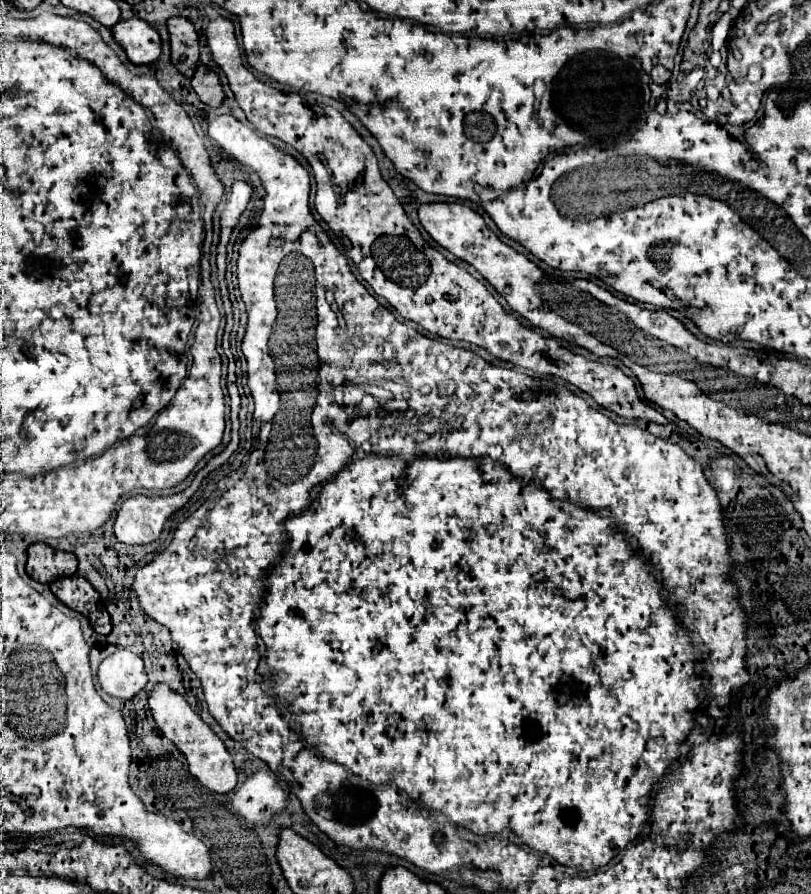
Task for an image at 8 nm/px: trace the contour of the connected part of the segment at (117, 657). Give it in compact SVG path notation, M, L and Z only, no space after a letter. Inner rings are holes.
M127 649L107 657L99 665L97 675L99 675L103 691L119 699L131 699L147 683L143 659Z

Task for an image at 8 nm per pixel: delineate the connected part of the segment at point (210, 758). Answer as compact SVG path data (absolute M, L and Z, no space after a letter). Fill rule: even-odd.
M157 683L155 689L149 693L149 707L161 733L167 739L171 739L177 745L177 749L187 757L191 775L197 777L201 785L205 785L215 793L233 791L233 787L237 785L237 773L229 751L225 749L223 741L209 729L209 725L203 723L201 717L187 705L187 701L177 691L173 691L167 683Z

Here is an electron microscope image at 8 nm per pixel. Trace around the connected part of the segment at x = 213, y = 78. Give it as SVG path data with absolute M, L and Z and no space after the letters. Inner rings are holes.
M197 65L197 71L191 79L191 85L195 89L195 93L199 95L199 99L209 105L209 107L219 107L223 101L223 89L219 83L219 77L215 75L215 71L211 71L205 65Z

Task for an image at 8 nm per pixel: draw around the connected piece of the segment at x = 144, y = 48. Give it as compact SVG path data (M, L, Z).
M129 19L119 21L111 27L115 41L125 49L129 61L133 65L151 65L161 55L161 39L159 33L145 23L143 19Z

